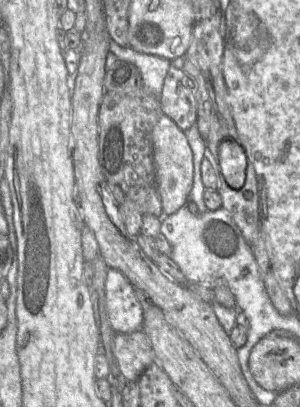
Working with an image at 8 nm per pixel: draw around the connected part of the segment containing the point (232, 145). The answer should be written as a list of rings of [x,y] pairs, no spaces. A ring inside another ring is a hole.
[[[223,137],[219,144],[217,157],[213,157],[208,151],[207,158],[211,161],[217,176],[217,185],[219,177],[222,176],[231,188],[239,189],[244,185],[246,178],[246,154],[239,139]]]

